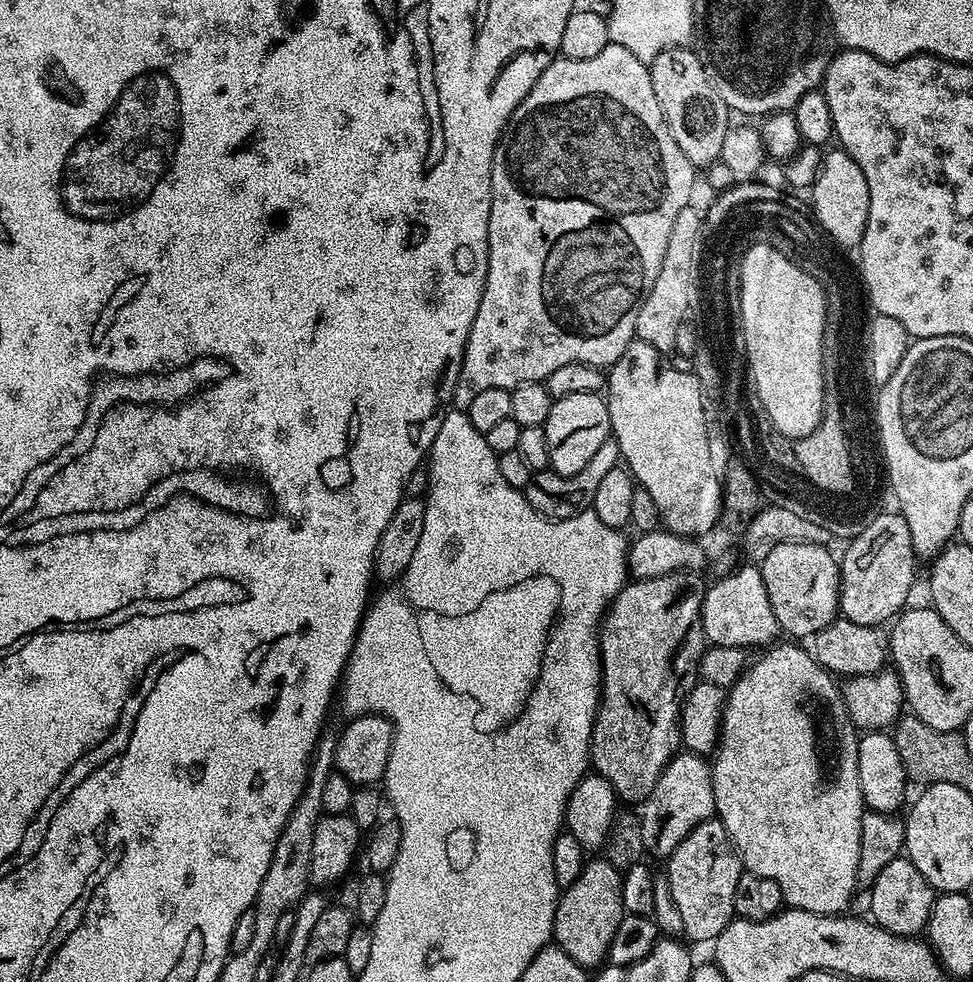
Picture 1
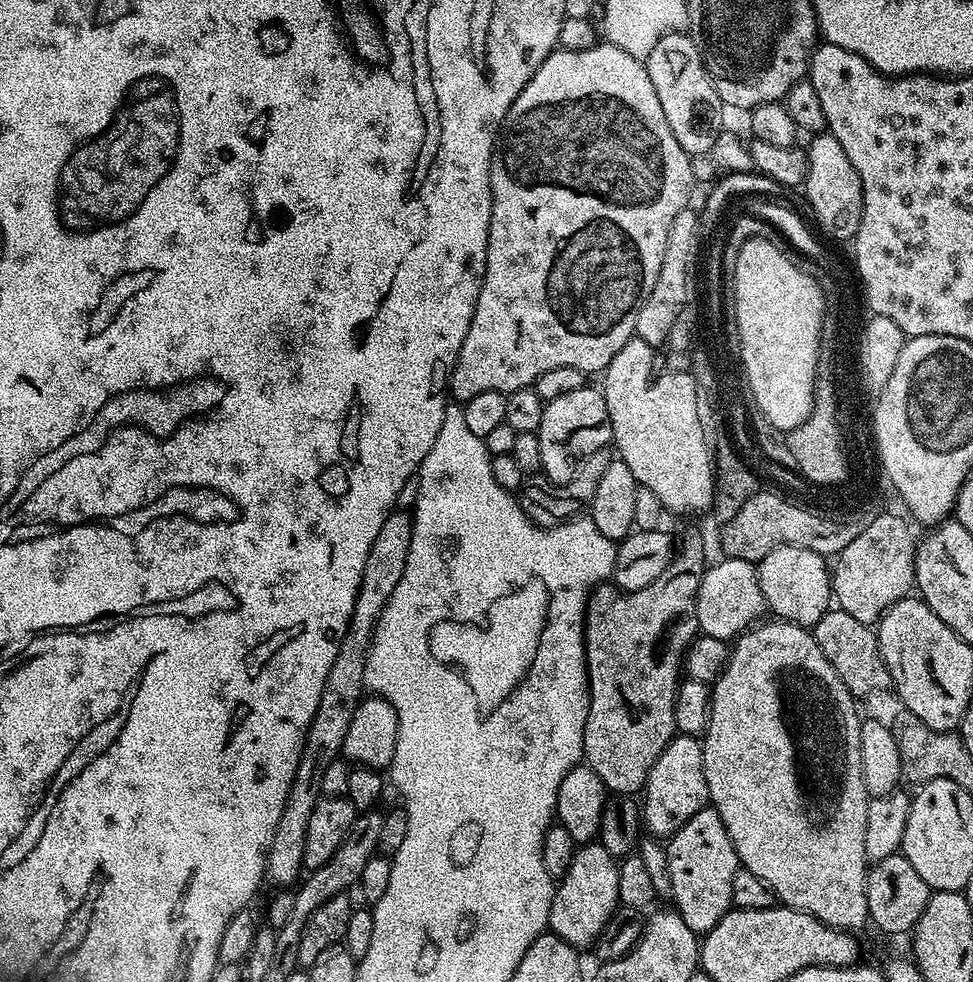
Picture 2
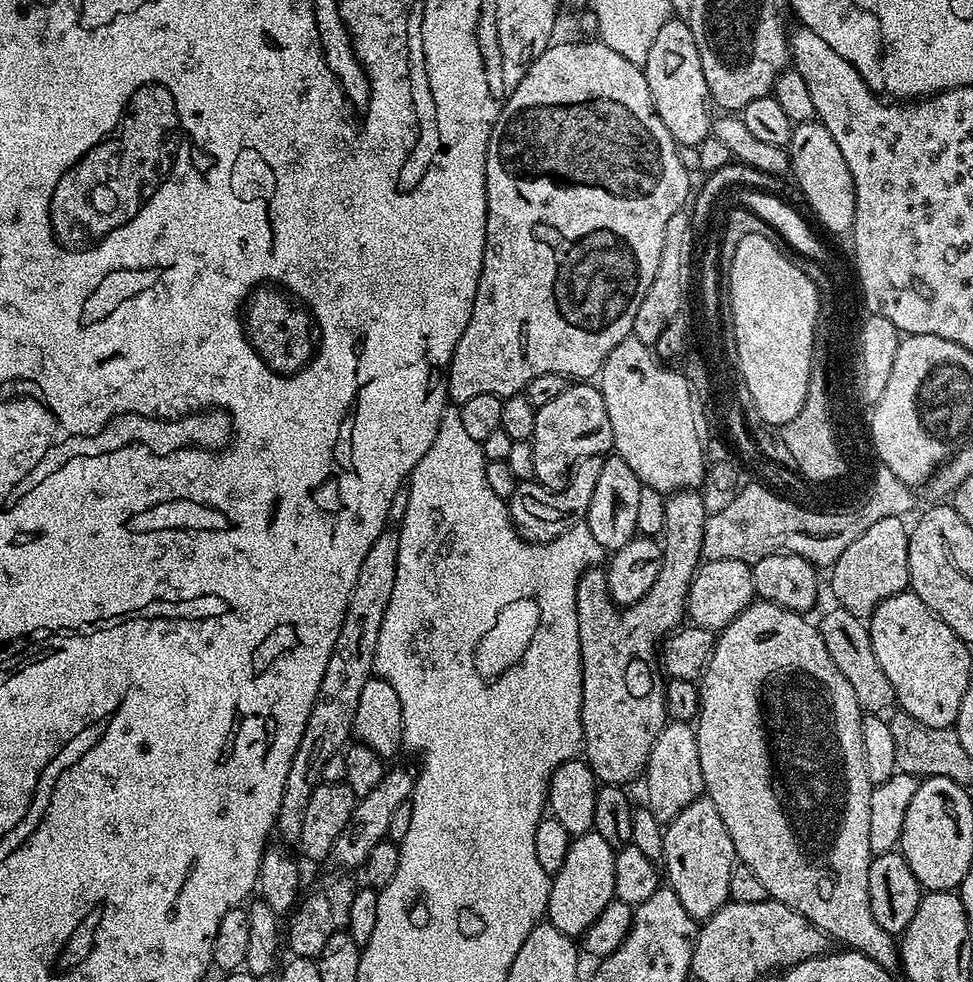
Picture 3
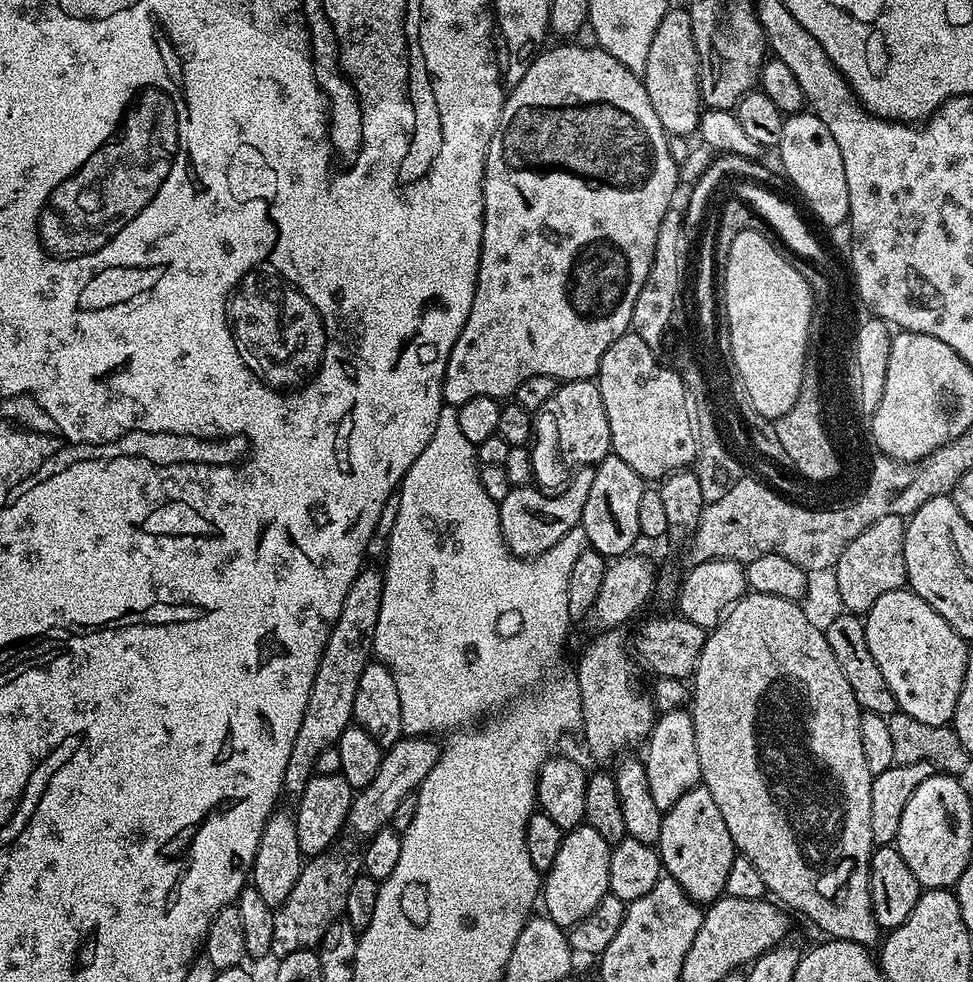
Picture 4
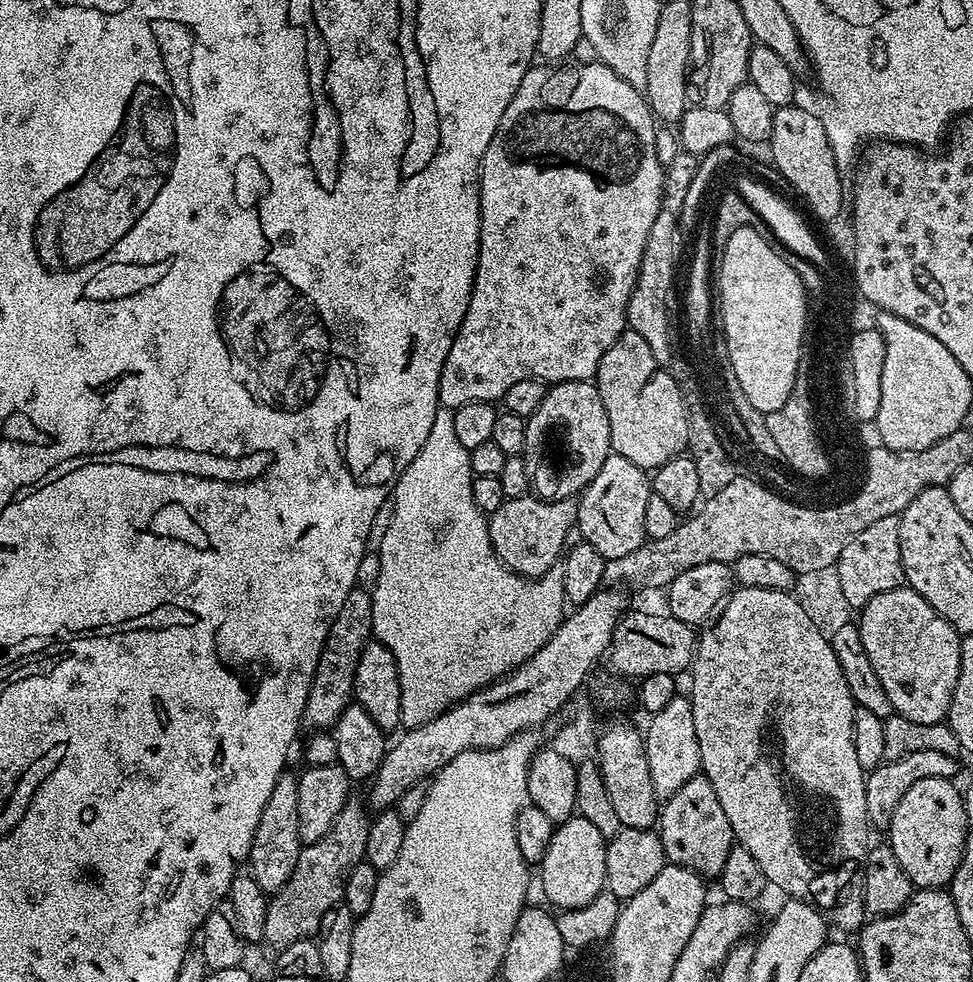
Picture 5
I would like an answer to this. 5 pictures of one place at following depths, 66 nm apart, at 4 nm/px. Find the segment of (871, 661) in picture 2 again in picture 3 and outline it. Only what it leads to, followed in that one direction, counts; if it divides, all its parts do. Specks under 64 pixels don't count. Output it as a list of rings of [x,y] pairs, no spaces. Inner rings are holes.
[[[839,606],[825,611],[820,617],[822,618],[818,620],[818,627],[822,634],[822,642],[826,642],[826,650],[830,650],[830,658],[834,658],[834,666],[838,666],[846,682],[850,682],[854,690],[854,698],[858,698],[861,713],[887,713],[896,704],[896,695],[894,686],[890,686],[890,678],[886,678],[886,670],[878,666],[878,658],[874,655],[867,623],[861,617],[850,614]]]

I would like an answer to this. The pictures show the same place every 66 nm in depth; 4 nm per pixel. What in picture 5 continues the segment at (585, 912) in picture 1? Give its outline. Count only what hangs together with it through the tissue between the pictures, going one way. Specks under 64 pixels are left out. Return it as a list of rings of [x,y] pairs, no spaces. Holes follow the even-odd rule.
[[[574,815],[565,824],[555,825],[552,841],[548,847],[546,858],[538,866],[540,872],[540,888],[547,903],[553,909],[565,910],[580,908],[594,902],[606,885],[606,850],[605,838],[586,818]]]

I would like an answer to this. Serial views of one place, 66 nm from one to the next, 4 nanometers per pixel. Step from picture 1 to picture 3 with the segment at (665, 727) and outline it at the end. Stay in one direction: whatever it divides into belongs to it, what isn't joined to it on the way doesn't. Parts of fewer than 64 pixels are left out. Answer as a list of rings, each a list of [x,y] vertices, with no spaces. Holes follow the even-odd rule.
[[[696,490],[671,493],[665,499],[666,522],[662,533],[662,570],[654,578],[654,586],[638,602],[627,606],[615,604],[608,592],[608,574],[603,567],[588,568],[580,576],[576,591],[578,610],[578,638],[582,658],[582,745],[583,759],[588,761],[600,784],[628,786],[632,779],[647,769],[650,750],[669,719],[664,705],[665,677],[658,667],[658,645],[685,623],[688,611],[688,591],[697,568],[702,563],[704,551],[704,523],[709,513],[703,495]]]

